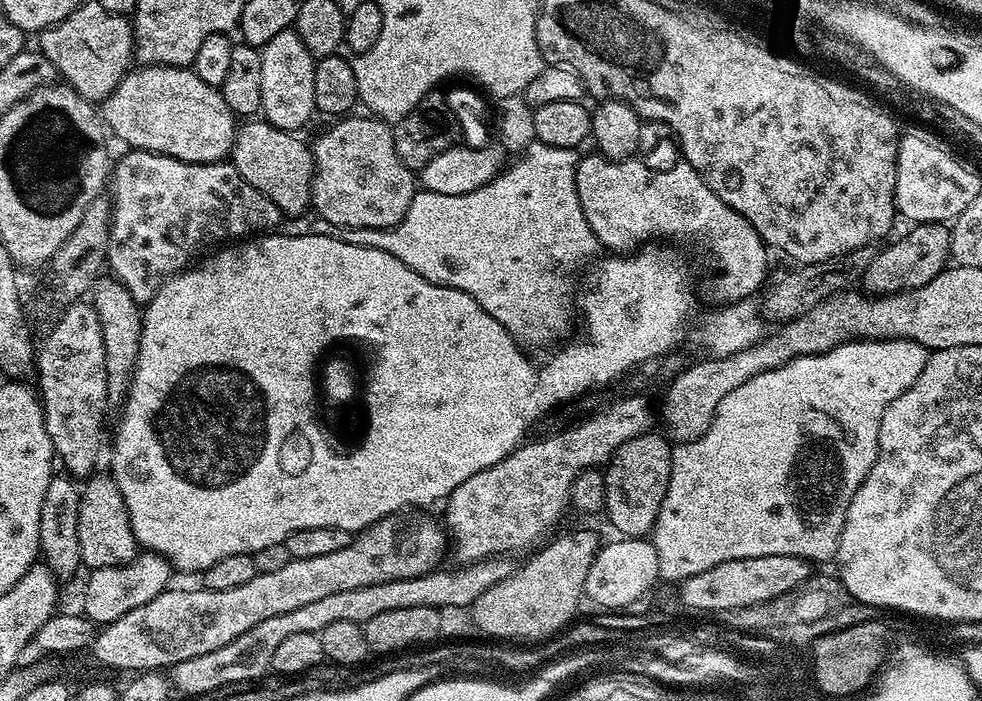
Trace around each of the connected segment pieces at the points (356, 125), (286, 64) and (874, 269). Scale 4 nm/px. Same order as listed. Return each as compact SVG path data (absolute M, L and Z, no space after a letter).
M349 114L343 118L337 119L320 137L317 138L316 144L311 145L312 149L312 203L311 207L316 208L315 215L319 219L326 222L334 222L334 226L350 226L351 228L393 228L398 222L402 222L402 218L406 214L406 210L412 205L412 199L416 197L418 191L418 180L414 175L413 169L407 168L402 162L402 158L398 158L398 154L394 150L394 138L392 137L392 128L383 120L376 119L371 114L363 114L364 116L356 116L357 114Z
M292 28L274 34L270 42L260 49L262 58L262 106L260 112L278 130L299 133L300 127L316 112L314 102L314 70L317 60L302 43Z
M917 224L909 229L905 236L898 237L893 244L885 243L885 248L881 247L870 266L866 266L862 277L865 293L873 296L892 296L896 292L909 292L918 286L926 286L930 278L949 267L952 233L944 224Z

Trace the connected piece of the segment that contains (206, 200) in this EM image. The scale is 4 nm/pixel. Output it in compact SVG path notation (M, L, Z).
M128 150L125 151L125 153L125 156L122 157L121 160L117 159L115 163L113 163L110 173L112 224L108 227L108 255L106 257L106 268L111 275L122 282L122 286L126 286L128 293L130 293L133 299L136 300L136 303L141 306L147 305L148 301L154 298L156 291L159 290L168 279L176 275L177 272L184 271L184 269L189 267L193 262L199 261L209 250L216 250L221 246L227 245L229 242L240 242L245 238L252 238L257 234L268 234L273 230L279 229L276 227L279 226L280 220L282 221L282 214L278 210L278 206L274 206L274 202L270 202L270 198L266 198L266 194L254 190L254 186L250 186L250 182L246 182L246 178L242 178L242 174L238 174L238 170L230 162L221 162L218 164L191 164L190 162L182 162L178 158L163 156L157 152Z

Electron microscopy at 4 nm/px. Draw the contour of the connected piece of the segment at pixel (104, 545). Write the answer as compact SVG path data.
M93 474L83 481L78 506L78 550L81 565L88 570L122 566L138 555L138 545L130 526L126 502L111 474L100 475Z

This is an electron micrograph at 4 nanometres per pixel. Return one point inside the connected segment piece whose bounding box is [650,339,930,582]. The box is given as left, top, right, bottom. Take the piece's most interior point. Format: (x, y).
(786, 452)

